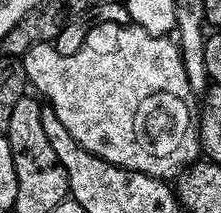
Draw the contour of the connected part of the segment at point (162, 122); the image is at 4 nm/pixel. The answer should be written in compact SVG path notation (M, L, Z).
M96 22L89 25L86 40L82 40L82 48L74 56L62 56L52 42L39 42L22 55L22 61L27 85L37 90L35 93L54 112L62 128L86 152L115 166L161 180L175 179L201 157L194 110L188 107L188 98L193 93L179 45L171 37L154 36L123 22Z

